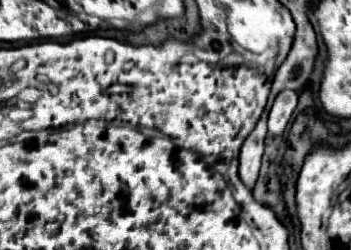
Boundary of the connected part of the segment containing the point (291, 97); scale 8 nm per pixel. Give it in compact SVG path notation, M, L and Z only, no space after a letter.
M282 91L276 97L272 111L270 111L270 117L268 117L268 133L270 135L280 137L286 131L296 105L298 105L298 93L296 91Z

